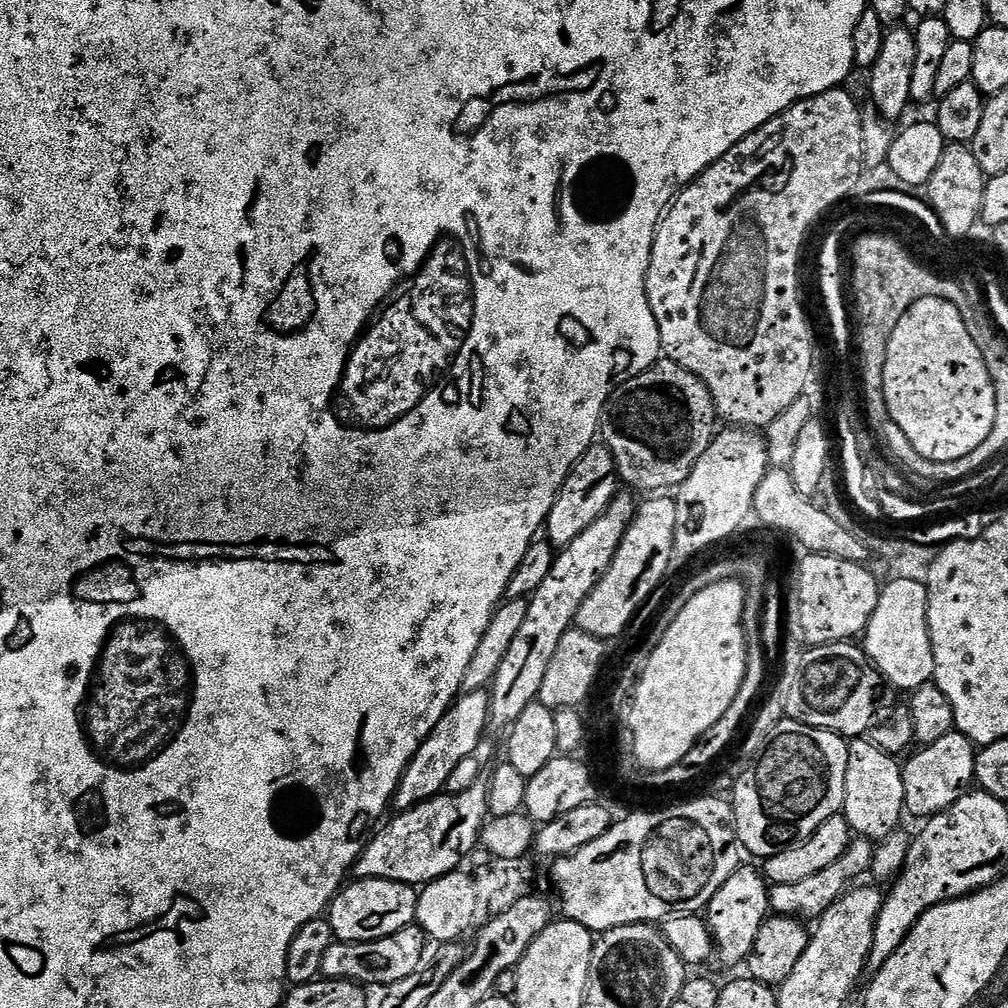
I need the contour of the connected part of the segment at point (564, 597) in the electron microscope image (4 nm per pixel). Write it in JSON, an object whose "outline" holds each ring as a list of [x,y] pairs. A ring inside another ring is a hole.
{"outline":[[[624,494],[617,495],[603,515],[555,557],[549,576],[530,596],[526,622],[522,624],[518,638],[512,643],[490,685],[490,720],[495,727],[497,724],[498,727],[507,729],[516,723],[526,706],[537,703],[546,670],[550,667],[551,658],[554,657],[562,636],[575,625],[580,607],[610,570],[637,512],[637,501],[632,501]]]}

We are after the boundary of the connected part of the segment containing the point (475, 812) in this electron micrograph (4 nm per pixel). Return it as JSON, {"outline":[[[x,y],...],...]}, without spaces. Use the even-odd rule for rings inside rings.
{"outline":[[[485,783],[475,784],[468,791],[460,793],[443,792],[433,799],[424,800],[415,807],[401,811],[400,817],[389,828],[384,828],[376,837],[367,841],[366,847],[360,853],[359,860],[354,865],[356,880],[389,880],[399,884],[425,886],[440,877],[457,871],[464,859],[472,850],[479,847],[483,831],[487,825],[490,813],[489,787]]]}

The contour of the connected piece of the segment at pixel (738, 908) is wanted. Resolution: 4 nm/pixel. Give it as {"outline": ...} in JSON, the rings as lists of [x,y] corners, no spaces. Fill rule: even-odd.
{"outline":[[[742,866],[714,894],[706,909],[706,923],[712,929],[712,938],[718,960],[724,964],[740,964],[751,957],[758,930],[762,930],[764,921],[770,915],[770,885],[763,873],[748,866]]]}

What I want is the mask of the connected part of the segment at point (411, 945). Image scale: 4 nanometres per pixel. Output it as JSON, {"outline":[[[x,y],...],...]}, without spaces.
{"outline":[[[417,924],[370,943],[335,942],[325,954],[321,975],[325,979],[354,981],[370,988],[391,986],[421,971],[428,944],[430,938]]]}

